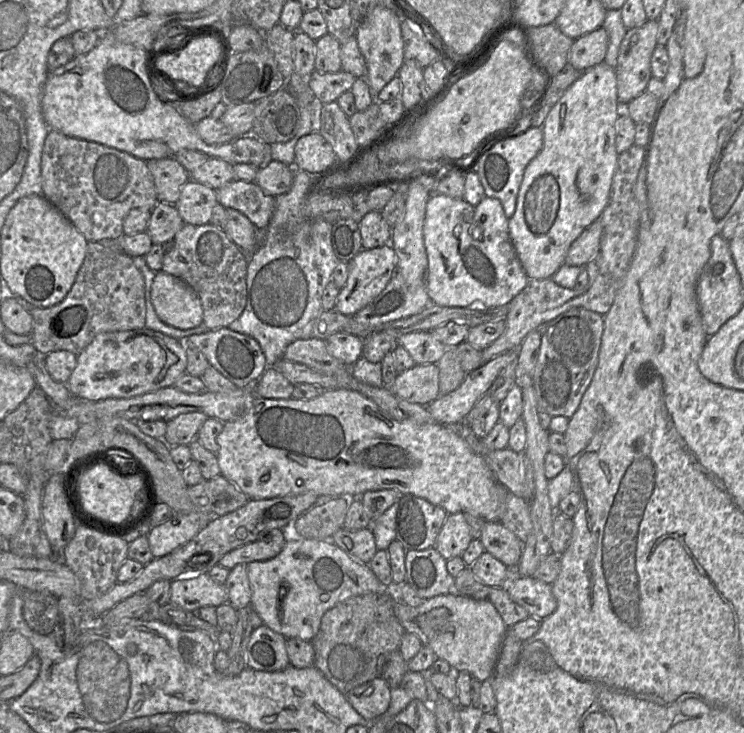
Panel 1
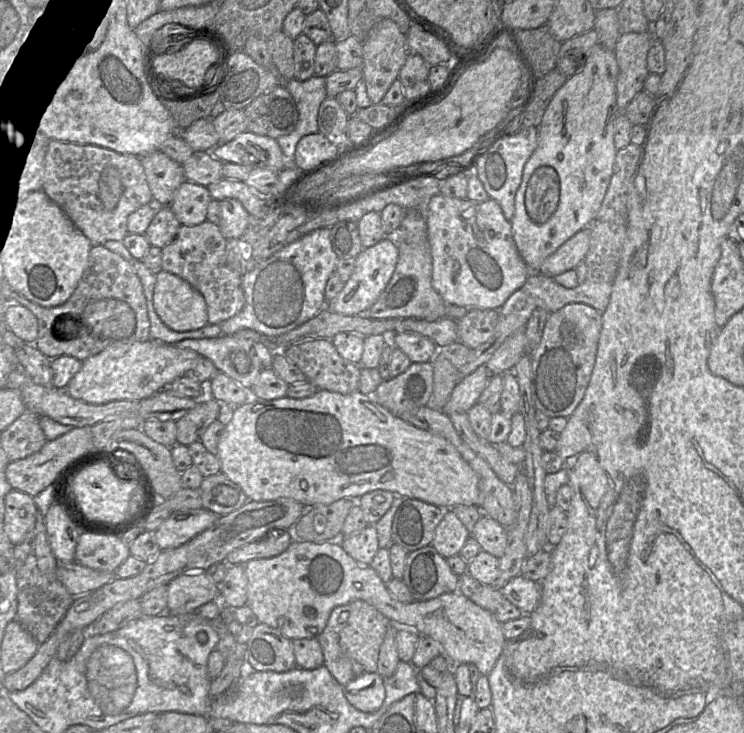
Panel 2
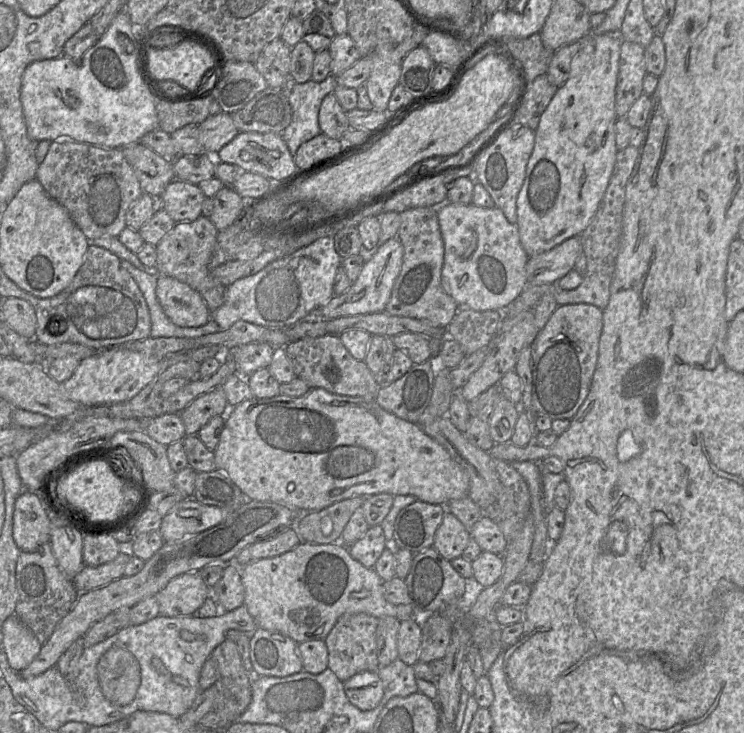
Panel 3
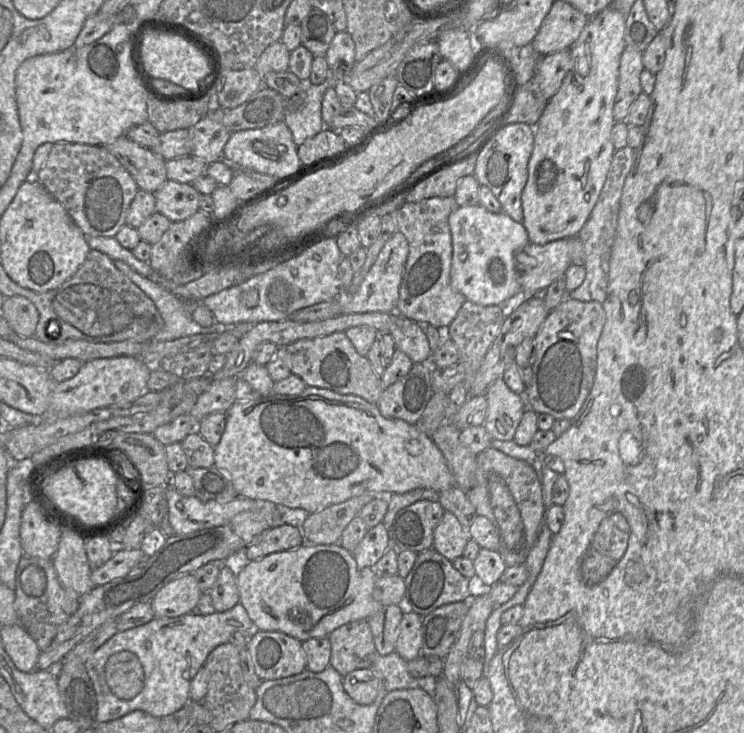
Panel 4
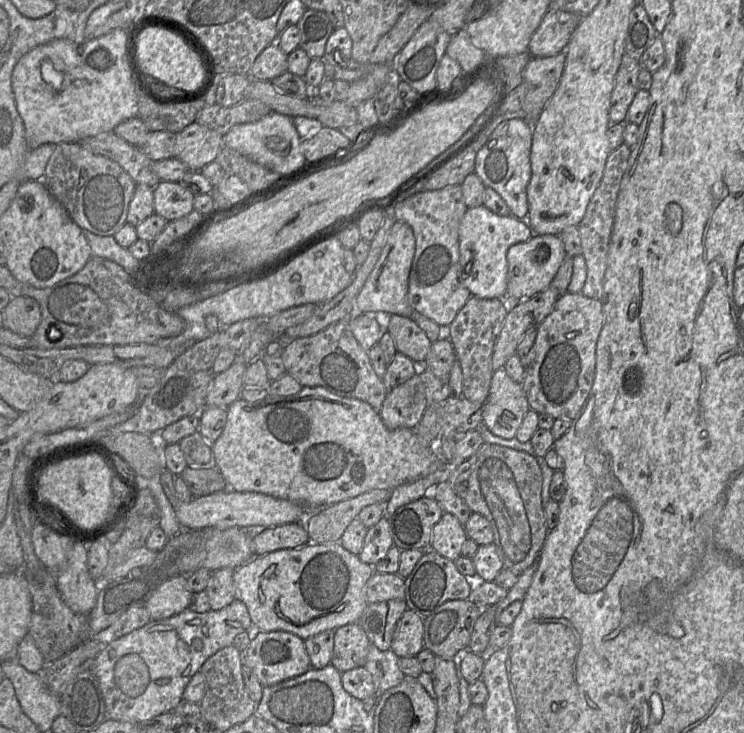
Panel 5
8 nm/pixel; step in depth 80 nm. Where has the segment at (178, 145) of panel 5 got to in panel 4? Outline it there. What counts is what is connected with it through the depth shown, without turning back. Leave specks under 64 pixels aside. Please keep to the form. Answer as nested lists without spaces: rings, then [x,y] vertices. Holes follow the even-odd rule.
[[[206,116],[189,128],[189,134],[192,140],[192,155],[212,164],[222,159],[223,149],[232,133]]]

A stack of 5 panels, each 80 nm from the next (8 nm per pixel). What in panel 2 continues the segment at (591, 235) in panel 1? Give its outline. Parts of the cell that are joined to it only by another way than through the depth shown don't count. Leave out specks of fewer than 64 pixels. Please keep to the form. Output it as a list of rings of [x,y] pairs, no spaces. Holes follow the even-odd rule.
[[[583,228],[543,261],[539,273],[555,277],[575,269],[580,262],[584,261],[589,246],[590,234],[588,228]]]

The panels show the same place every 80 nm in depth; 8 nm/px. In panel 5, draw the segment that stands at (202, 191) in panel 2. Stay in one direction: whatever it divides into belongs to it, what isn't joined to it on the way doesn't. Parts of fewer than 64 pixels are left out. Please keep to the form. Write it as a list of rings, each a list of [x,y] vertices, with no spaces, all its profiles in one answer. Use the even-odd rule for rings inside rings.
[[[160,181],[154,189],[154,212],[168,222],[194,210],[194,193],[179,182]]]

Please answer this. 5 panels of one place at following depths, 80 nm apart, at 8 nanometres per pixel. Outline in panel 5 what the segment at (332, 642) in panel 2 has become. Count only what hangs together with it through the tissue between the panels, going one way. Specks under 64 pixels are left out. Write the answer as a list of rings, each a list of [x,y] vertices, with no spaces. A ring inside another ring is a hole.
[[[359,622],[339,627],[334,634],[331,665],[341,673],[353,668],[364,667],[370,644]]]

